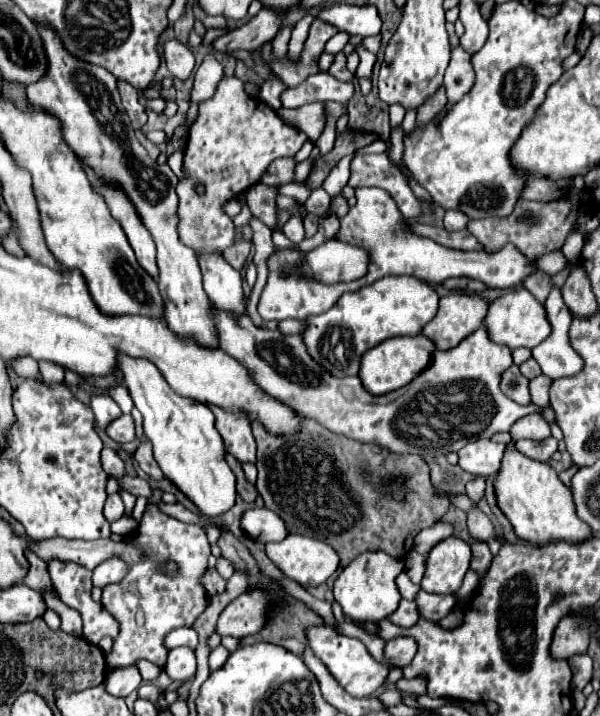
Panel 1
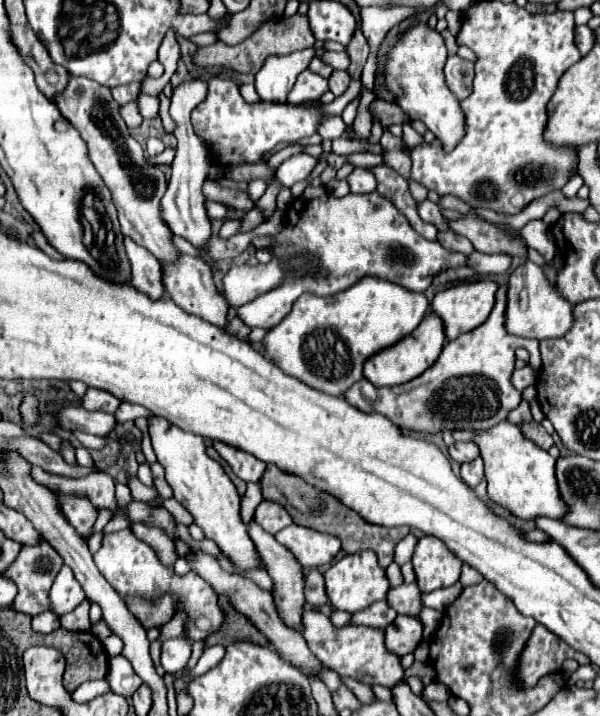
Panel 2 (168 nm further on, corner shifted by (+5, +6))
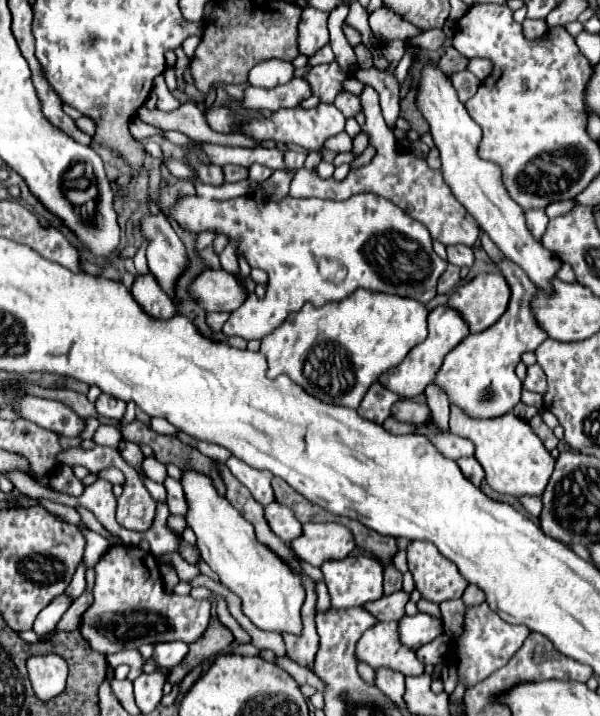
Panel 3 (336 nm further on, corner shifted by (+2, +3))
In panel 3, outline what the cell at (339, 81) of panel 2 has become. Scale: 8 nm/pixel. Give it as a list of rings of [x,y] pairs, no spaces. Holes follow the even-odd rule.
[[[340,92],[334,106],[346,116],[346,118],[354,118],[360,110],[362,110],[362,104],[360,104],[360,98],[350,94],[350,92]]]

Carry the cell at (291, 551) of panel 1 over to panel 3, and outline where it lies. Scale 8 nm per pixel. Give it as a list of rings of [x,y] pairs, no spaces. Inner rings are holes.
[[[306,522],[304,534],[290,542],[290,548],[312,566],[322,566],[326,560],[346,558],[354,548],[352,532],[338,522]]]

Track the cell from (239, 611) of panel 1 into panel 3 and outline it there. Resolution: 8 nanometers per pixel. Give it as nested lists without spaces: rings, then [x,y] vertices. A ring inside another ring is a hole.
[[[112,546],[94,566],[94,602],[82,614],[82,624],[78,632],[104,656],[120,650],[136,650],[142,644],[158,642],[194,642],[208,628],[208,600],[196,600],[192,596],[168,594],[160,582],[158,562],[150,552],[138,546]]]

